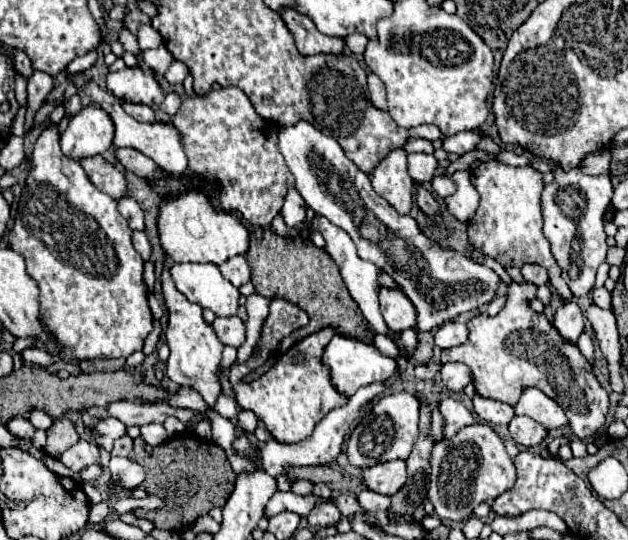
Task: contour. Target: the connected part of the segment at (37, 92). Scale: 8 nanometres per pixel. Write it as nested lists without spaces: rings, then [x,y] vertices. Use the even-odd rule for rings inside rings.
[[[34,71],[34,75],[28,79],[28,107],[26,107],[26,123],[24,123],[26,133],[30,133],[30,129],[34,127],[34,117],[50,91],[52,91],[52,77],[48,73]]]

